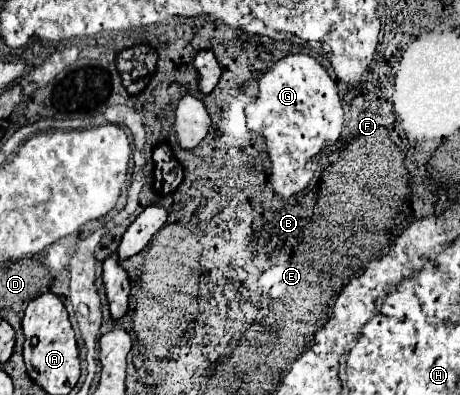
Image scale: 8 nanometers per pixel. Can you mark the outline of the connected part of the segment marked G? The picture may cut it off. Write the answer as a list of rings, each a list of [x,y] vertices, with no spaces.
[[[288,54],[276,60],[258,78],[258,98],[246,106],[246,124],[264,136],[270,156],[270,184],[282,200],[304,190],[312,180],[318,154],[338,140],[342,108],[336,82],[306,54]]]

